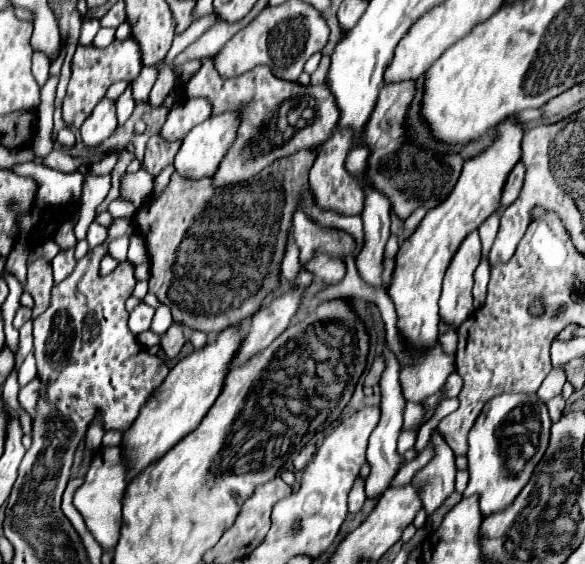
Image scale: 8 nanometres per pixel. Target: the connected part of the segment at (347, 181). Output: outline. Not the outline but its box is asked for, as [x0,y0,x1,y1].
[309,128,363,216]

